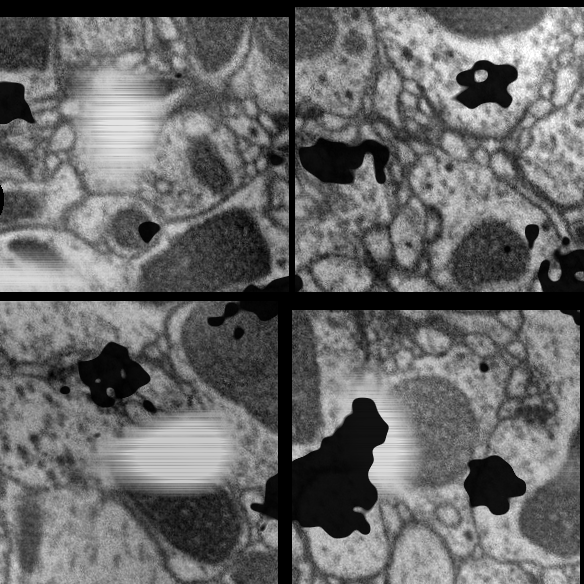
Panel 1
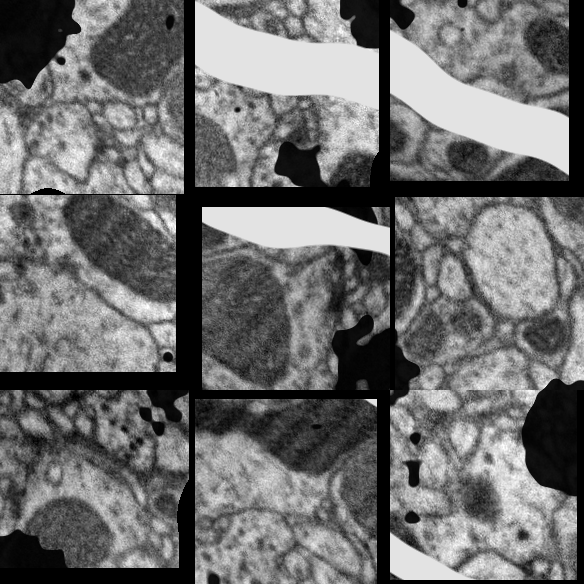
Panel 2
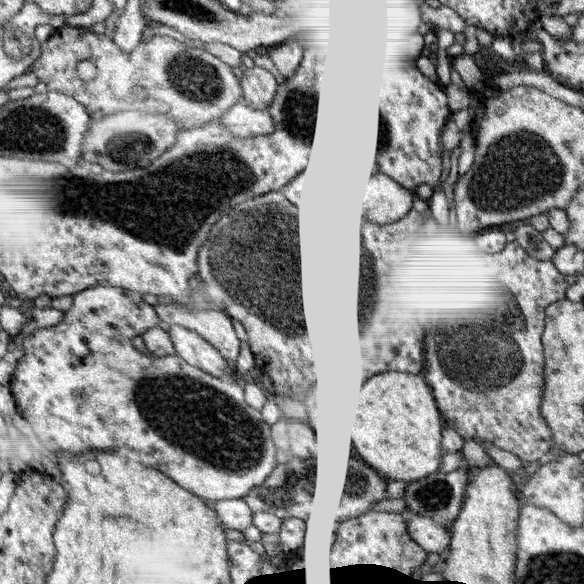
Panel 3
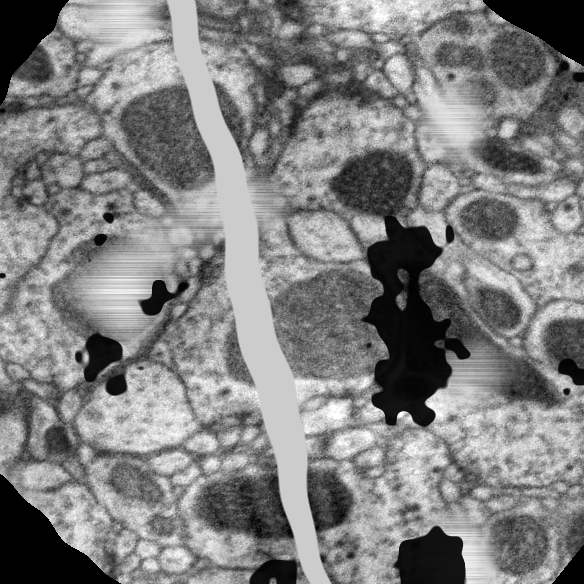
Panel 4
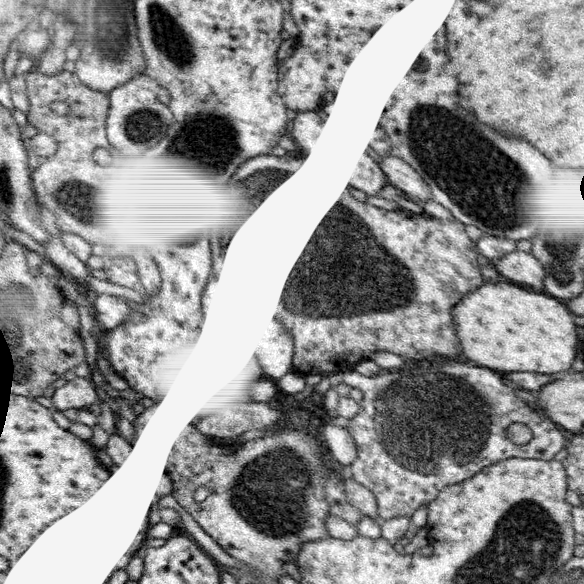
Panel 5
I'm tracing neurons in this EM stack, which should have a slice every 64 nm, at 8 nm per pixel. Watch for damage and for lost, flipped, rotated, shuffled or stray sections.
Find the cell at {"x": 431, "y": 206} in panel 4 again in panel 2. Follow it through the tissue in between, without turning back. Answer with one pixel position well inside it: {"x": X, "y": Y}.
{"x": 431, "y": 467}

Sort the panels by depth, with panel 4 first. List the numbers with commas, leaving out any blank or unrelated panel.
4, 3, 2, 5, 1

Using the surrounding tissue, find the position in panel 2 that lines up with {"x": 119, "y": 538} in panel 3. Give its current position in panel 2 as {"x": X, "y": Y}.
{"x": 45, "y": 354}

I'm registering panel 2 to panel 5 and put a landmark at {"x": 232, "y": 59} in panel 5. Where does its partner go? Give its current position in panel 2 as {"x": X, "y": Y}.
{"x": 219, "y": 464}

